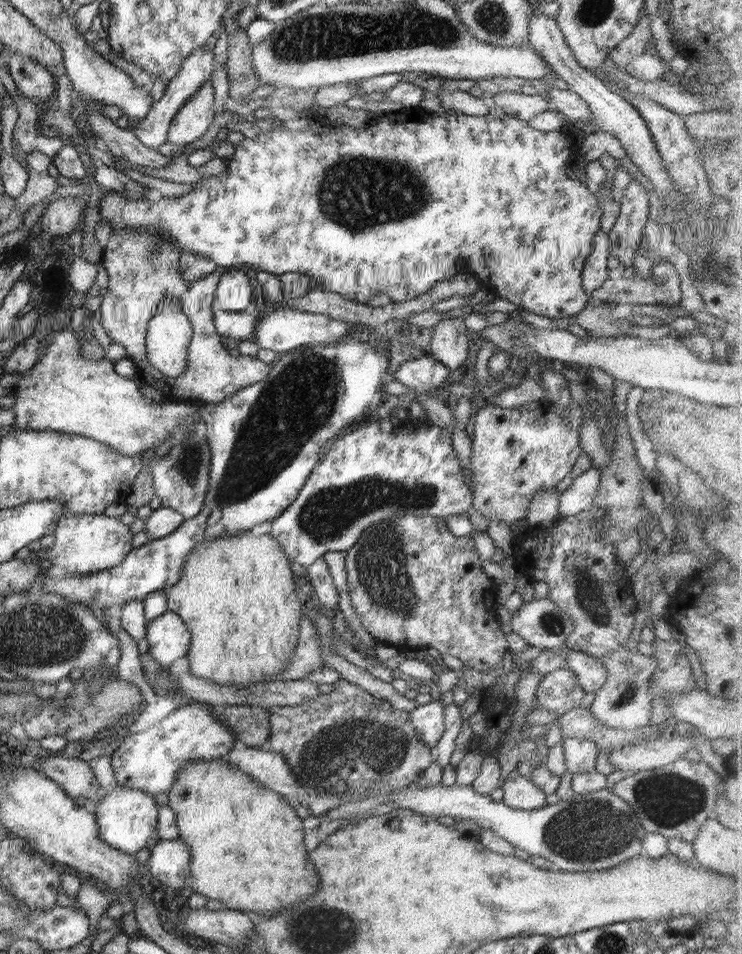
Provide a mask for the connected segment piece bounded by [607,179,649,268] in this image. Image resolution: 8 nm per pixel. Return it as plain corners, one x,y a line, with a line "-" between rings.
635,179
630,182
624,197
617,205
619,216
607,234
611,256
616,257
626,268
632,266
634,253
639,249
640,236
649,220
648,192

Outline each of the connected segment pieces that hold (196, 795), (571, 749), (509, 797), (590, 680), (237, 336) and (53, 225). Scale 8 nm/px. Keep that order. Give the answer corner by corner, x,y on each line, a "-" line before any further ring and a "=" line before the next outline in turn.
228,760
185,764
162,801
176,813
179,838
190,848
188,884
194,893
203,894
210,900
220,900
230,910
270,916
318,892
320,878
312,862
308,862
303,819
296,815
295,807
280,794
252,781
250,775
232,766
=
577,738
562,740
566,772
583,773
596,771
599,750
590,740
580,741
=
517,769
506,776
501,789
504,791
503,803
510,808
531,811
547,805
547,795
543,790
518,773
=
567,649
565,659
567,668
577,676
580,686
586,693
596,692
605,685
607,668
599,658
580,651
=
214,309
214,326
222,337
230,337
240,342
243,339
253,340
253,330
257,318
245,313
226,312
=
62,196
50,202
38,220
43,234
64,236
72,234
85,212
86,201
74,196

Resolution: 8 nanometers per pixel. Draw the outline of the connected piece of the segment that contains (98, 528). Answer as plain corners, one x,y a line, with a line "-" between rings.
105,514
100,515
82,515
82,516
62,516
56,525
51,529
56,536
54,545
49,549
40,547
37,555
39,558
45,558
69,575
91,575
120,564
132,548
132,532
130,527
122,524
120,519
108,518

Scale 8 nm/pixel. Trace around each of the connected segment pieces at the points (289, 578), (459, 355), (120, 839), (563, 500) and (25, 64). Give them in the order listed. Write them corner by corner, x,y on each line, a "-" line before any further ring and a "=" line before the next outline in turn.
248,530
201,542
186,559
180,580
165,589
169,610
184,621
191,634
185,668
196,678
240,689
279,676
295,650
299,622
307,612
296,590
299,584
281,544
270,536
254,537
=
448,318
433,326
430,337
429,354
442,361
455,377
463,370
468,356
470,334
467,331
462,318
=
118,786
110,788
93,808
99,837
124,854
135,855
143,848
151,848
160,839
157,833
160,803
161,800
153,798
144,791
=
592,467
578,475
572,484
559,494
560,516
574,516
592,509
600,479
600,471
=
15,52
5,53
10,76
23,96
40,101
52,101
54,94
54,76
44,66
33,60
21,58

